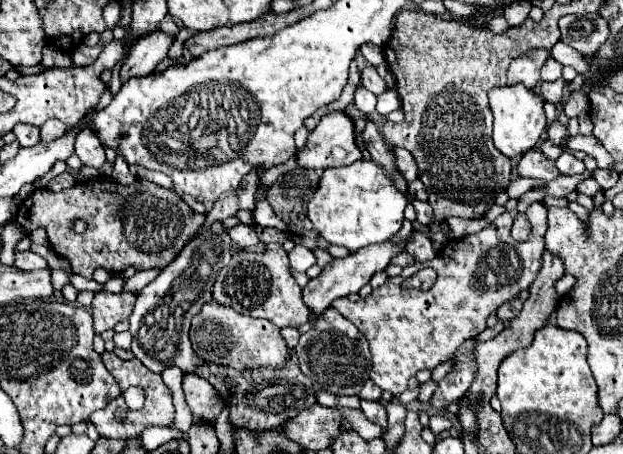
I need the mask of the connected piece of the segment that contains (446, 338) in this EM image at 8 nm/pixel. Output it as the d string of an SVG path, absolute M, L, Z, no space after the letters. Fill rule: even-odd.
M541 202L527 208L527 218L531 222L531 238L527 242L513 240L511 224L515 218L517 210L505 212L487 228L449 242L437 258L427 264L417 262L415 266L405 268L399 276L387 278L383 286L375 288L363 300L351 302L349 298L337 298L333 302L333 308L351 320L369 340L373 354L369 378L379 388L389 390L393 396L401 394L409 376L415 376L419 370L433 370L449 360L467 338L483 332L485 320L497 312L503 302L519 296L519 286L529 288L543 256L547 208ZM423 266L437 270L439 278L435 286L427 292L403 290L401 282Z

